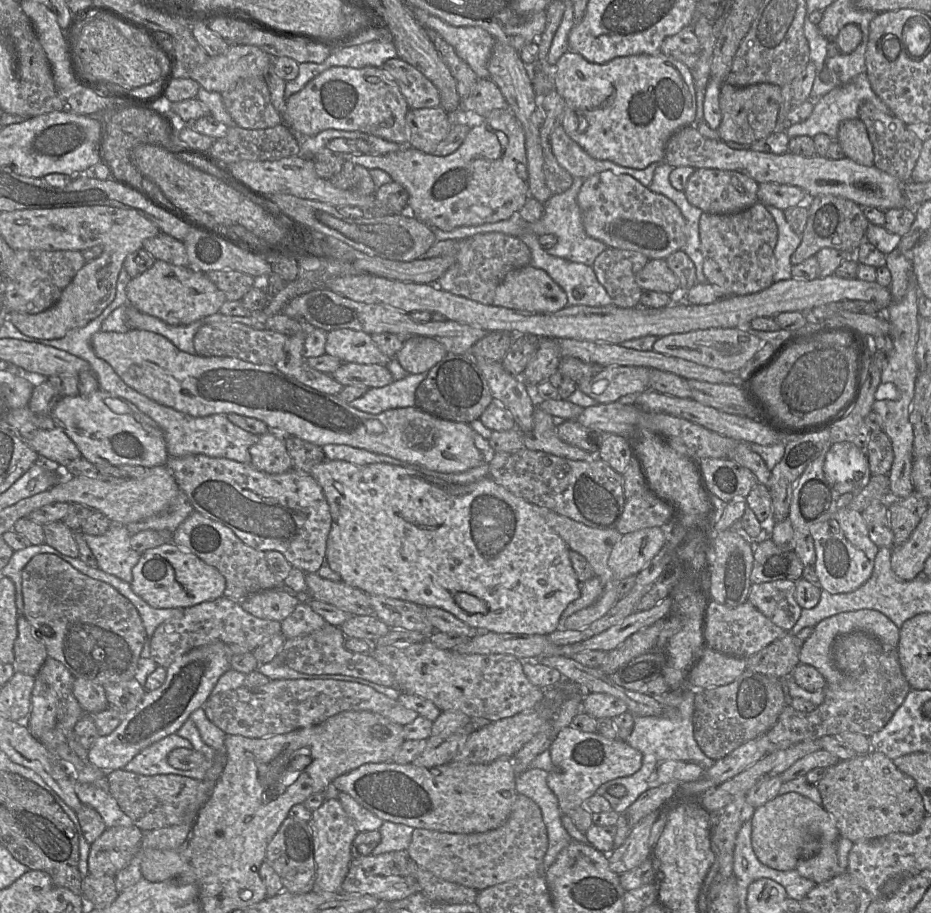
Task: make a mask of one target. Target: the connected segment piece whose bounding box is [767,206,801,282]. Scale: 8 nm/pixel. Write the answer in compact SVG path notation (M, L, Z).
M767 206L778 229L777 243L774 249L775 273L774 282L788 280L791 277L791 255L801 243L801 235L796 234L787 223L783 210Z

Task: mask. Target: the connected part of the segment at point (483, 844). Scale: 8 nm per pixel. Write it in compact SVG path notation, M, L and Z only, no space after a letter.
M518 794L512 812L501 827L475 834L456 834L415 828L406 850L417 865L435 876L477 891L517 878L540 875L548 850L548 834L540 807Z

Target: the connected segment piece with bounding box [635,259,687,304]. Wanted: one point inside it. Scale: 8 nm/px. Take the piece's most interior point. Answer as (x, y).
(656, 275)

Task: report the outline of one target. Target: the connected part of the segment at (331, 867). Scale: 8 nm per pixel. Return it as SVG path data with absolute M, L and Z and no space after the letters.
M336 798L325 799L320 807L312 811L311 818L307 823L312 832L316 863L314 890L317 892L339 893L353 860L351 847L358 833L354 823Z

